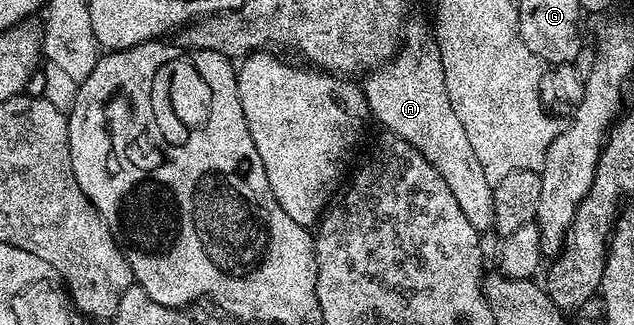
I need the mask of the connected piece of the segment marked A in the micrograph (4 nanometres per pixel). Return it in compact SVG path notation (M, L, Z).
M408 18L403 28L401 46L395 56L382 67L375 68L362 80L363 96L372 120L383 126L384 132L397 136L401 141L409 141L437 173L441 173L441 181L449 185L453 197L457 197L457 205L461 205L461 213L465 213L469 225L473 225L480 233L490 232L495 226L495 188L485 177L485 169L481 161L477 161L477 153L473 153L473 145L469 145L469 137L465 137L465 125L461 125L461 117L453 113L451 98L447 92L445 65L441 65L441 49L435 40L435 33L430 22L423 19Z

